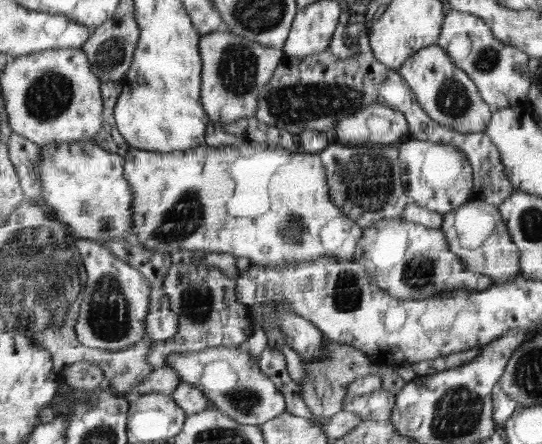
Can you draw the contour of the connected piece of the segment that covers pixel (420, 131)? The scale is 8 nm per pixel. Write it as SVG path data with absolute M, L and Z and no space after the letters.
M363 22L358 32L361 49L349 58L339 58L329 51L303 57L285 55L269 84L261 90L256 115L258 120L272 128L285 130L293 138L307 128L330 133L345 116L375 103L392 106L404 113L408 118L411 138L451 144L459 132L429 116L400 72L389 69L375 57L369 32L368 24Z

